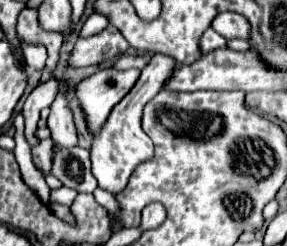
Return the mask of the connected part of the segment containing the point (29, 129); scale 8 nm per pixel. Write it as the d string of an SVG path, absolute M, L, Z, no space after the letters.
M50 79L48 83L40 83L26 99L22 115L26 119L26 141L30 147L36 147L40 143L40 139L36 137L36 129L38 129L38 119L40 119L40 109L50 107L54 97L56 97L56 85L58 79Z

